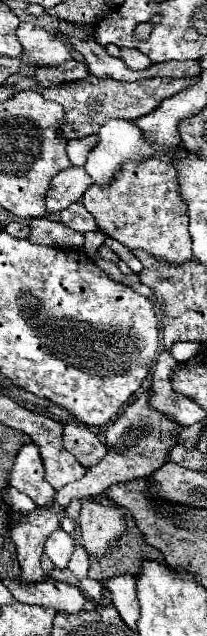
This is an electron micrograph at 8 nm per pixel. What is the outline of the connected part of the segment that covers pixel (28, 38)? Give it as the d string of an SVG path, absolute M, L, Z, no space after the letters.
M19 22L17 38L23 46L23 52L27 54L27 64L33 68L39 68L39 66L55 68L75 58L71 48L65 42L49 34L47 28L37 26L33 22Z

